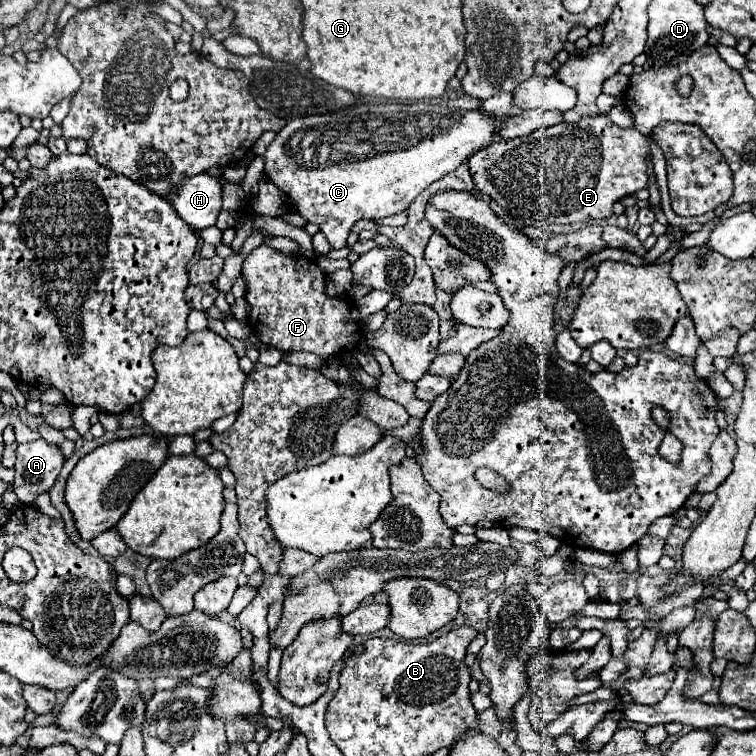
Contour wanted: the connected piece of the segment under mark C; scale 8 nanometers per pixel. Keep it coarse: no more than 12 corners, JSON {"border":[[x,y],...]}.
{"border":[[426,102],[294,118],[264,176],[332,248],[496,142]]}

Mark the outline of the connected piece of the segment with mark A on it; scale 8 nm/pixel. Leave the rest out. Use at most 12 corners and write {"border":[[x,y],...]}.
{"border":[[38,438],[16,448],[14,494],[22,504],[48,492],[62,450]]}

